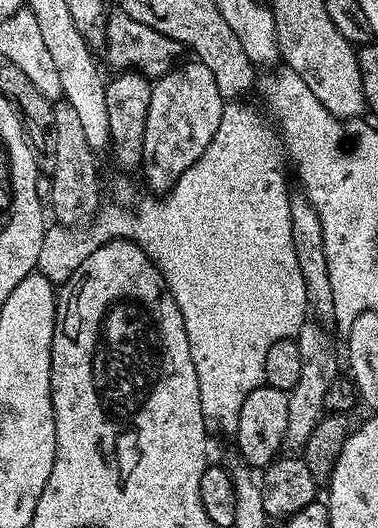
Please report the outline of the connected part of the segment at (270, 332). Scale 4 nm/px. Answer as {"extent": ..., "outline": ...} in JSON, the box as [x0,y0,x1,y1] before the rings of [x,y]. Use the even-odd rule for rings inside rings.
{"extent":[37,103,309,435],"outline":[[[243,103],[224,104],[221,123],[217,123],[217,135],[213,135],[213,139],[209,143],[209,147],[205,147],[201,159],[197,159],[197,163],[193,163],[193,167],[189,167],[189,171],[185,171],[185,175],[181,175],[181,179],[177,179],[177,183],[167,190],[162,199],[156,200],[159,201],[156,205],[147,205],[140,211],[139,215],[135,215],[131,212],[133,210],[124,209],[122,205],[111,203],[108,209],[107,206],[100,208],[99,212],[87,222],[85,227],[76,229],[58,223],[48,224],[43,231],[41,255],[37,266],[38,272],[42,273],[45,279],[49,279],[52,285],[59,287],[62,286],[62,281],[68,280],[67,282],[70,282],[74,278],[77,267],[81,267],[83,260],[93,251],[97,251],[97,247],[101,247],[110,241],[131,243],[131,240],[135,240],[134,244],[142,249],[150,261],[159,269],[159,276],[167,284],[171,298],[175,300],[181,311],[181,319],[185,323],[185,335],[189,339],[189,355],[193,359],[193,367],[197,371],[197,387],[201,391],[203,417],[208,426],[215,428],[216,425],[217,428],[224,429],[227,435],[234,434],[241,415],[241,403],[245,403],[247,396],[257,386],[265,382],[265,355],[268,353],[269,347],[273,347],[273,343],[277,343],[277,339],[298,338],[299,329],[309,317],[303,272],[297,263],[297,251],[291,241],[293,237],[291,197],[289,192],[287,193],[287,181],[283,178],[283,165],[279,162],[279,141],[275,138],[274,131],[249,106],[239,104]]]}

